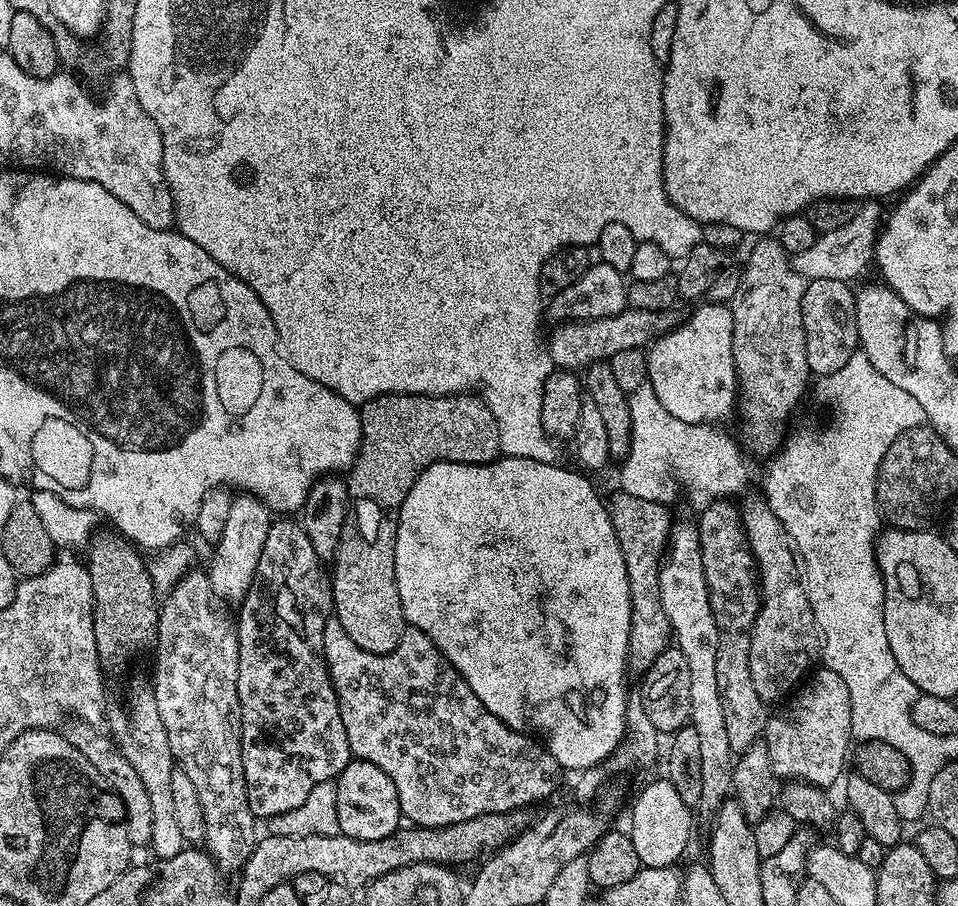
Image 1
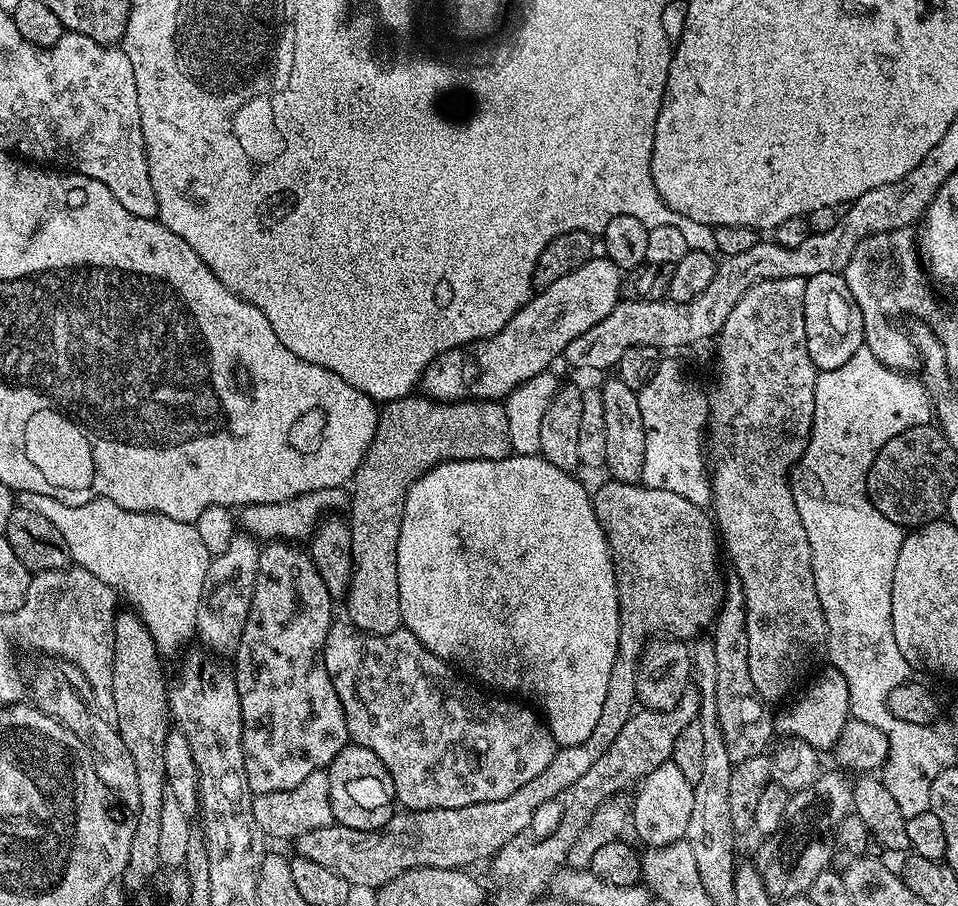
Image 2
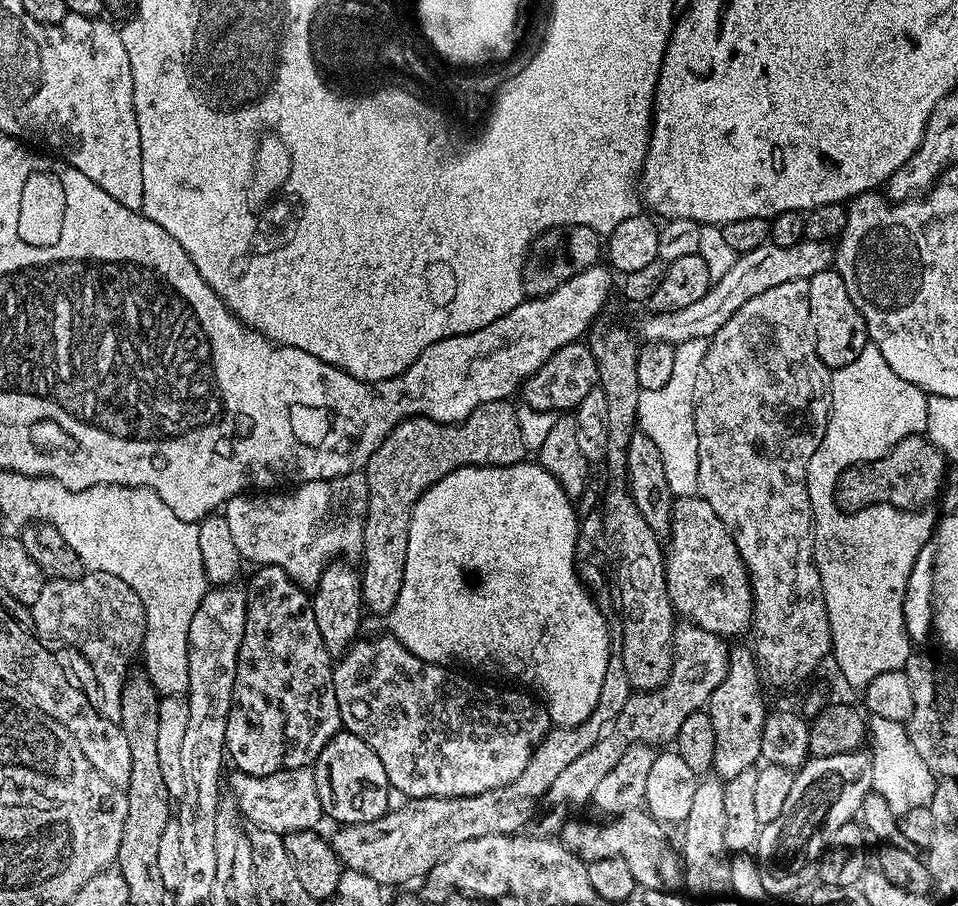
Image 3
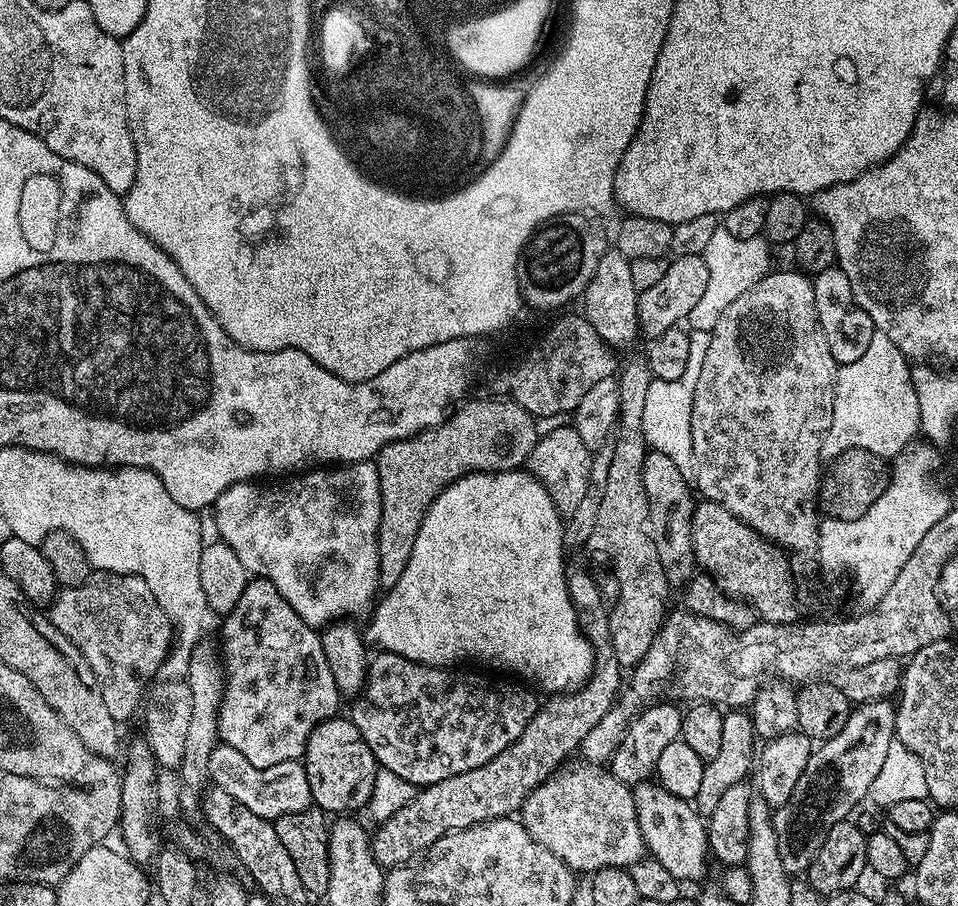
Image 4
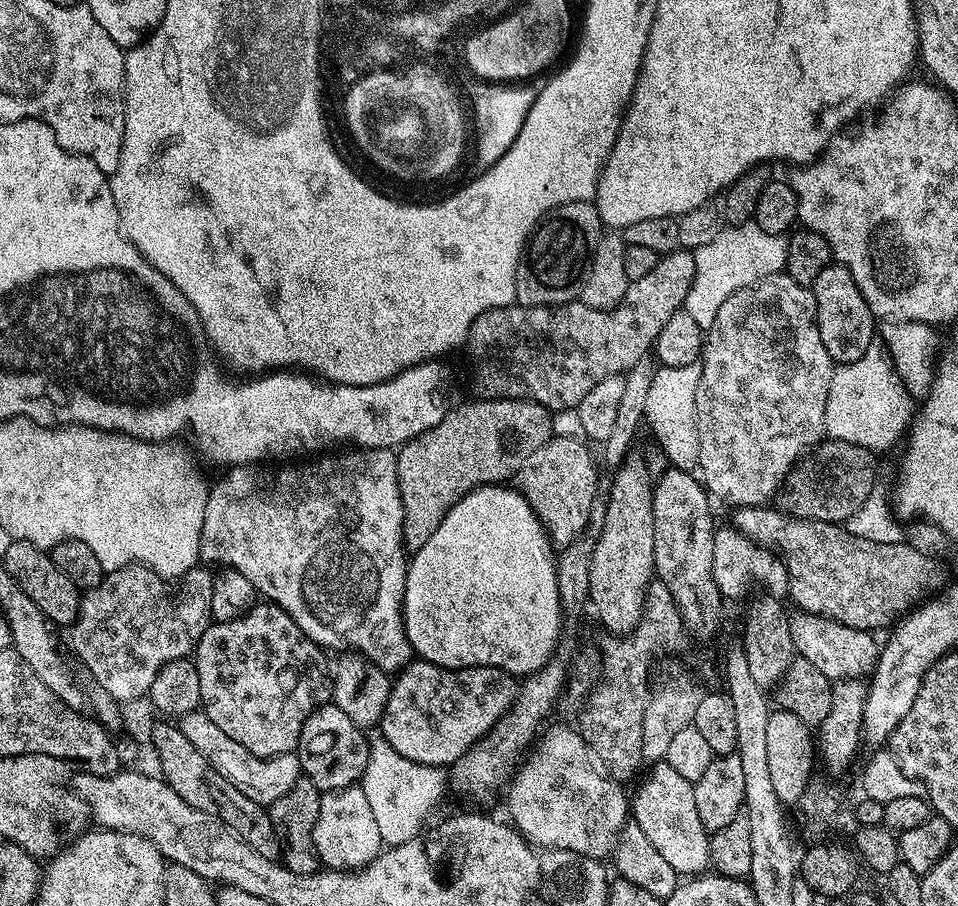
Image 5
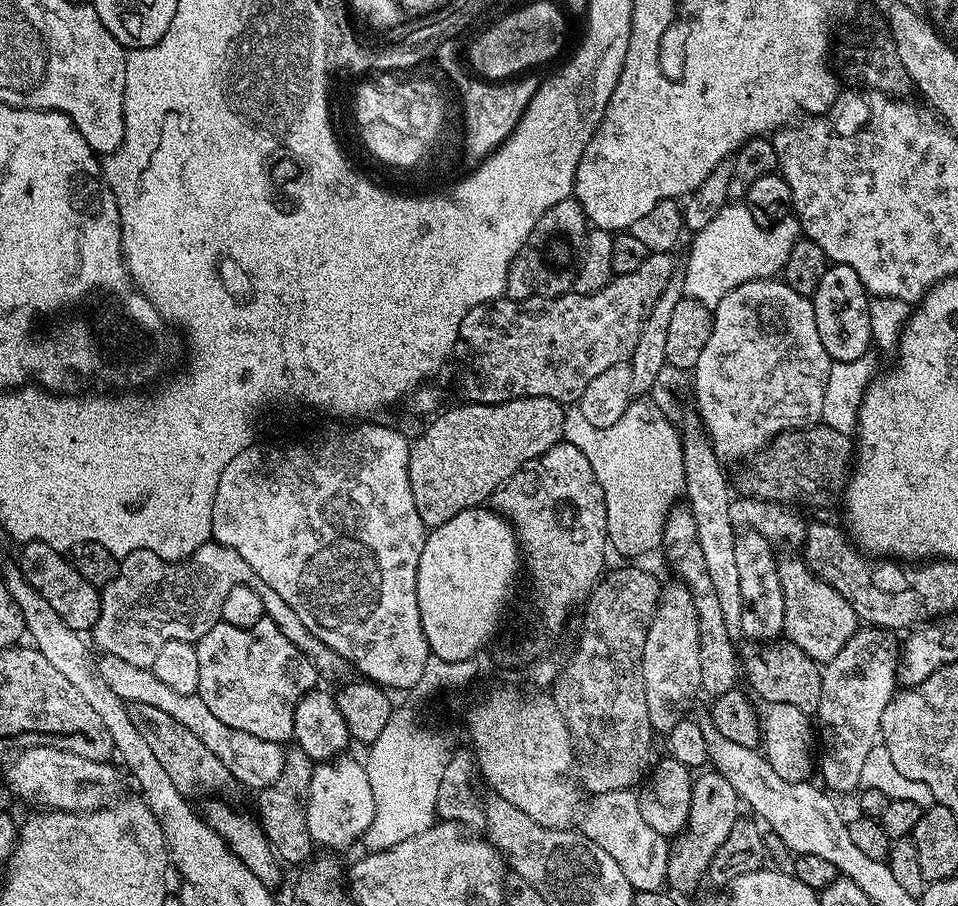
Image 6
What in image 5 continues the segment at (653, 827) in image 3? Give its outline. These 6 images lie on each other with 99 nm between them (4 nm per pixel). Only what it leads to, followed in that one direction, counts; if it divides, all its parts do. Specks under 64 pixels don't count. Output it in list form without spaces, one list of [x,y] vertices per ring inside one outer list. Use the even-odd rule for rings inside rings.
[[[560,724],[546,732],[535,741],[530,752],[532,757],[520,769],[515,769],[516,777],[508,788],[508,812],[512,815],[511,823],[516,831],[537,849],[557,848],[570,850],[579,856],[604,858],[607,852],[609,855],[615,849],[616,841],[621,839],[625,824],[629,823],[629,793],[624,793],[620,789],[623,787],[613,780],[611,775],[601,771],[591,750],[588,749],[587,742],[580,737],[575,727],[567,728],[566,725]]]

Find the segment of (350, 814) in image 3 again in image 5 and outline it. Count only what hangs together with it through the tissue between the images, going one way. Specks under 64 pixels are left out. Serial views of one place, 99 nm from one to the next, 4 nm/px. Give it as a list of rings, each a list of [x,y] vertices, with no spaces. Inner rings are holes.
[[[334,703],[316,708],[302,722],[302,734],[296,743],[295,753],[300,758],[300,771],[321,793],[339,788],[351,788],[366,770],[370,740],[365,729],[354,726]]]

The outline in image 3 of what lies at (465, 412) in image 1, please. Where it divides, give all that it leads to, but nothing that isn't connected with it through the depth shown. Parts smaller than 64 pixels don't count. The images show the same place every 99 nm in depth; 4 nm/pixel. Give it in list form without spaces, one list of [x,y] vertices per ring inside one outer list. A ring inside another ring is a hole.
[[[508,400],[486,402],[474,410],[459,424],[439,424],[425,416],[412,416],[402,421],[374,450],[368,459],[367,468],[363,469],[368,483],[368,509],[366,510],[366,526],[364,527],[364,550],[362,561],[364,568],[359,569],[360,593],[364,599],[364,607],[370,613],[387,614],[398,602],[398,590],[402,590],[402,574],[406,570],[406,538],[410,538],[410,518],[418,498],[434,482],[446,478],[454,470],[465,466],[506,466],[518,464],[525,459],[526,449],[522,442],[522,430],[518,430],[516,408]]]

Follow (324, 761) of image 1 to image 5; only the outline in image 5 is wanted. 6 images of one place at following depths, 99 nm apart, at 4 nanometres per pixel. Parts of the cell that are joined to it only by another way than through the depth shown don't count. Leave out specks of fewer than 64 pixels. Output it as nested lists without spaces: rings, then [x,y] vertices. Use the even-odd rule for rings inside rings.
[[[257,602],[252,605],[252,609],[249,612],[234,618],[230,622],[222,622],[221,624],[213,622],[209,624],[208,629],[202,634],[202,638],[196,643],[194,663],[198,670],[200,708],[210,718],[210,722],[216,723],[225,734],[230,738],[234,738],[234,742],[238,742],[238,746],[246,746],[246,750],[250,750],[250,754],[255,756],[281,756],[287,752],[295,752],[296,743],[299,742],[300,735],[302,734],[302,722],[306,722],[306,718],[314,709],[329,703],[332,695],[330,664],[329,661],[328,664],[324,661],[324,656],[326,656],[325,649],[314,643],[301,630],[298,622],[294,622],[294,618],[290,618],[290,614],[286,614],[286,610],[282,610],[278,605],[271,602]]]

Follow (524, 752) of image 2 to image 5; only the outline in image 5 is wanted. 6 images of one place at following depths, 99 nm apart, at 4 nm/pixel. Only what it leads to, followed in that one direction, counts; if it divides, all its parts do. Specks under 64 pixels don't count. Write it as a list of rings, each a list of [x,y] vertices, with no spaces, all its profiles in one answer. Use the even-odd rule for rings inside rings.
[[[413,659],[395,673],[379,735],[411,762],[447,769],[510,711],[517,687],[517,677],[497,668],[443,668]]]

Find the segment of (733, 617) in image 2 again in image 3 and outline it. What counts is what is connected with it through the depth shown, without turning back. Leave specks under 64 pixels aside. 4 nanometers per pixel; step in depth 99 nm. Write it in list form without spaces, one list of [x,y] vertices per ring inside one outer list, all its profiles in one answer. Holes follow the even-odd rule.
[[[733,643],[729,650],[729,668],[726,678],[709,696],[706,711],[710,722],[714,722],[714,762],[712,772],[721,780],[734,778],[742,770],[756,768],[762,750],[762,726],[766,722],[769,709],[764,708],[764,700],[759,696],[760,673],[751,647]]]

